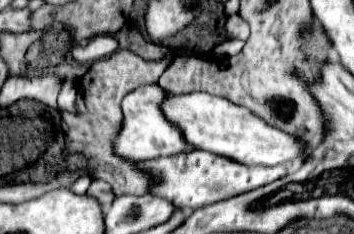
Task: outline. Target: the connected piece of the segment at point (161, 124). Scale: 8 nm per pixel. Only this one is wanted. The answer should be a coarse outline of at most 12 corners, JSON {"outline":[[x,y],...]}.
{"outline":[[142,85],[122,101],[116,155],[132,163],[192,151],[166,121],[166,91]]}

